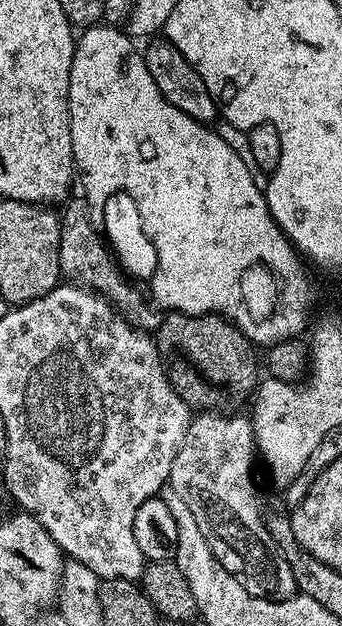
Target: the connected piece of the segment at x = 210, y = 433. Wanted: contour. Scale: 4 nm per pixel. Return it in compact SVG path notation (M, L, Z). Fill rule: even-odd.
M202 410L191 419L188 430L184 434L184 442L180 450L176 450L176 458L172 462L169 491L180 494L184 498L184 506L196 517L200 526L200 534L204 534L204 542L212 550L212 554L248 590L253 596L269 596L285 598L295 595L294 579L288 562L282 556L282 551L268 534L264 519L264 508L258 505L258 488L254 485L254 460L256 464L256 449L254 447L254 425L251 417L218 416L217 411Z

